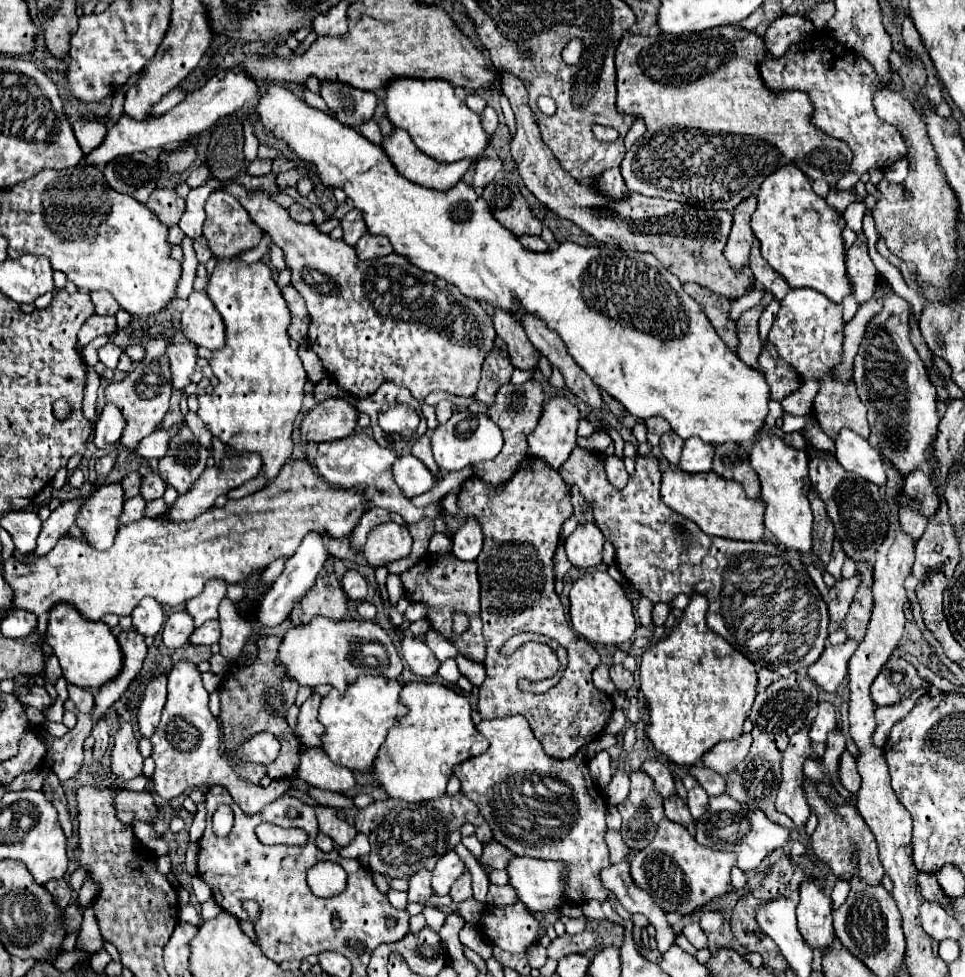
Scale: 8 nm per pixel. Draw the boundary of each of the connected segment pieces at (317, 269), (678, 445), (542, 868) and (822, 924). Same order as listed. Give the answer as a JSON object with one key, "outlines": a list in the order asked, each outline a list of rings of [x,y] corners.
{"outlines":[[[[265,189],[247,191],[239,203],[247,209],[251,219],[265,229],[271,241],[285,251],[287,267],[291,269],[291,285],[301,293],[311,315],[309,345],[341,389],[357,399],[367,399],[383,383],[393,381],[409,389],[417,401],[423,401],[431,391],[447,391],[461,397],[475,395],[483,361],[495,349],[497,339],[491,315],[477,299],[463,295],[453,283],[419,269],[399,253],[361,261],[355,249],[345,241],[333,241],[315,225],[291,219],[287,209],[273,201]]],[[[675,431],[665,433],[665,435],[661,437],[661,443],[659,443],[663,457],[665,457],[669,463],[677,465],[677,463],[679,463],[679,457],[681,457],[683,443],[685,443],[685,441],[683,441],[679,435],[675,435]]],[[[515,857],[511,859],[509,867],[509,885],[517,891],[517,897],[531,909],[531,911],[555,911],[559,905],[567,903],[567,865],[561,861],[543,861],[533,857]]],[[[805,879],[801,883],[801,901],[797,905],[797,925],[809,947],[815,951],[827,949],[833,937],[833,907],[829,895],[815,883],[815,879]]]]}

